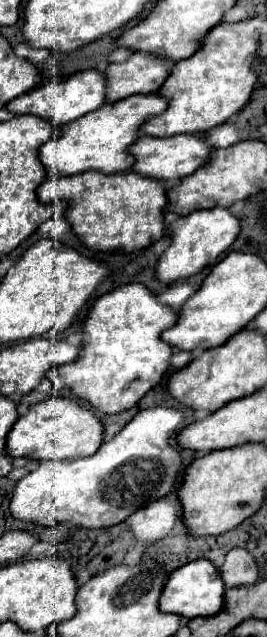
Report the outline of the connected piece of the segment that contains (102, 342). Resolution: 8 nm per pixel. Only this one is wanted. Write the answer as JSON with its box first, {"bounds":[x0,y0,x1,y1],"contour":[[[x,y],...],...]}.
{"bounds":[57,284,177,414],"contour":[[[125,284],[99,296],[91,304],[83,320],[81,356],[73,364],[65,364],[57,368],[61,382],[71,390],[71,394],[89,402],[93,408],[97,408],[103,414],[117,414],[117,412],[129,410],[163,378],[165,370],[169,368],[171,346],[161,340],[161,332],[165,328],[171,328],[175,320],[177,320],[177,314],[169,306],[159,304],[155,294],[151,294],[143,284]]]}

